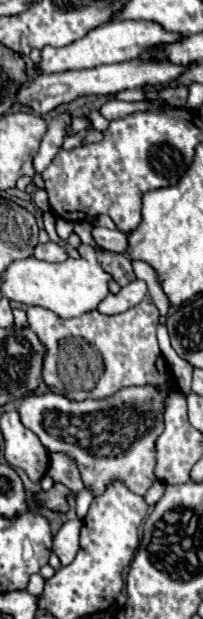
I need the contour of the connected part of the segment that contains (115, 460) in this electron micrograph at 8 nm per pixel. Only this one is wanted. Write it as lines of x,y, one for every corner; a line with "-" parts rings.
132,386
116,392
106,400
84,400
72,402
66,396
54,392
30,392
20,402
20,420
26,428
30,428
40,442
48,448
48,452
66,454
74,464
80,468
80,476
84,486
94,494
100,496
108,484
120,480
126,488
136,494
146,494
146,490
156,482
154,476
154,440
160,436
164,422
162,422
162,400
164,394
154,386

